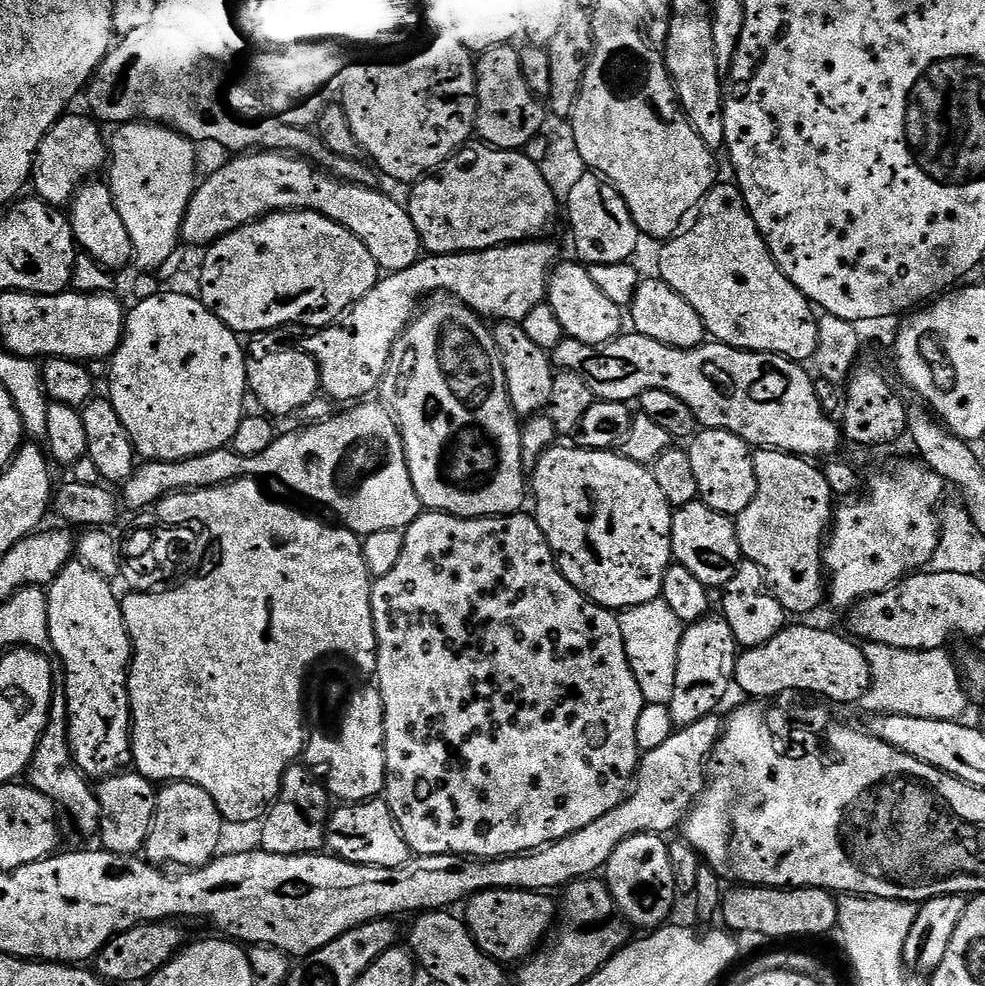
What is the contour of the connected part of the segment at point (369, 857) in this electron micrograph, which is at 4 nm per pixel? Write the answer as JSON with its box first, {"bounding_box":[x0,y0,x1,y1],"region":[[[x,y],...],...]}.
{"bounding_box":[326,798,409,868],"region":[[[377,798],[358,804],[345,803],[337,808],[340,809],[337,812],[335,809],[328,817],[326,844],[341,860],[379,868],[402,866],[409,860],[408,843],[404,841],[404,835],[400,833],[396,821],[392,819],[392,811],[387,800]]]}

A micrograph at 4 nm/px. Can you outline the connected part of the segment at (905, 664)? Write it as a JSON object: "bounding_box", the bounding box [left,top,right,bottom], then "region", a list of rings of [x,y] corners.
{"bounding_box":[859,644,969,720],"region":[[[881,644],[863,645],[866,662],[870,662],[872,681],[868,693],[859,700],[859,707],[864,707],[871,714],[887,714],[890,716],[909,716],[910,718],[930,718],[931,720],[960,720],[963,712],[968,708],[969,693],[962,679],[961,669],[957,661],[952,660],[948,650],[935,648],[934,650],[898,650],[894,646]]]}

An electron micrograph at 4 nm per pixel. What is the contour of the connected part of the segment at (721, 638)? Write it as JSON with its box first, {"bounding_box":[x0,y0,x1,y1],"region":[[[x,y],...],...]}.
{"bounding_box":[669,613,738,727],"region":[[[709,613],[707,617],[685,627],[682,642],[679,643],[674,696],[669,704],[675,727],[693,725],[718,710],[716,708],[723,702],[729,690],[732,690],[737,655],[738,645],[723,613]]]}

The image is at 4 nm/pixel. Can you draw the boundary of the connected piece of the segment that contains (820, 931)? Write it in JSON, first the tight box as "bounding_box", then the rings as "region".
{"bounding_box":[722,886,840,936],"region":[[[736,886],[731,890],[725,891],[722,901],[722,917],[729,929],[733,933],[741,934],[740,932],[749,932],[752,936],[824,936],[828,931],[835,929],[838,924],[838,910],[840,909],[837,897],[833,893],[828,892],[825,888],[766,888],[763,886]]]}

